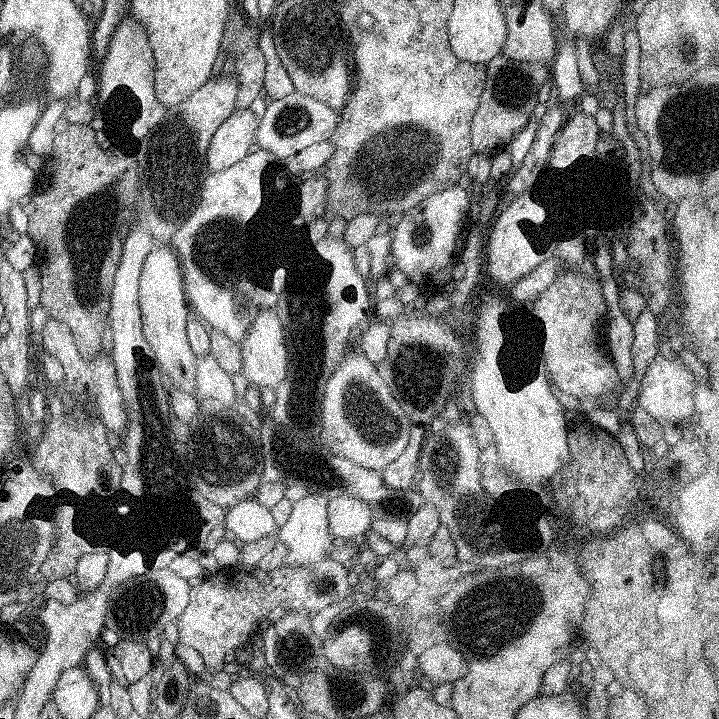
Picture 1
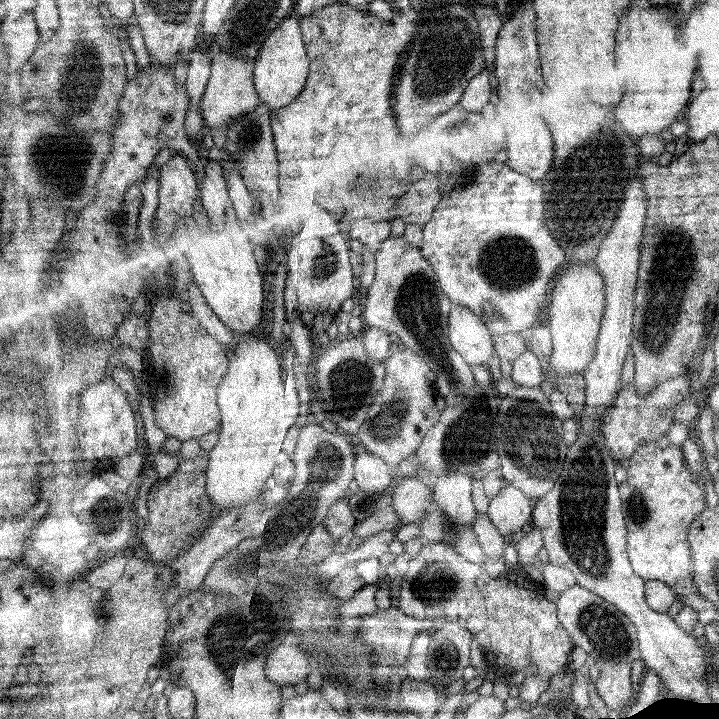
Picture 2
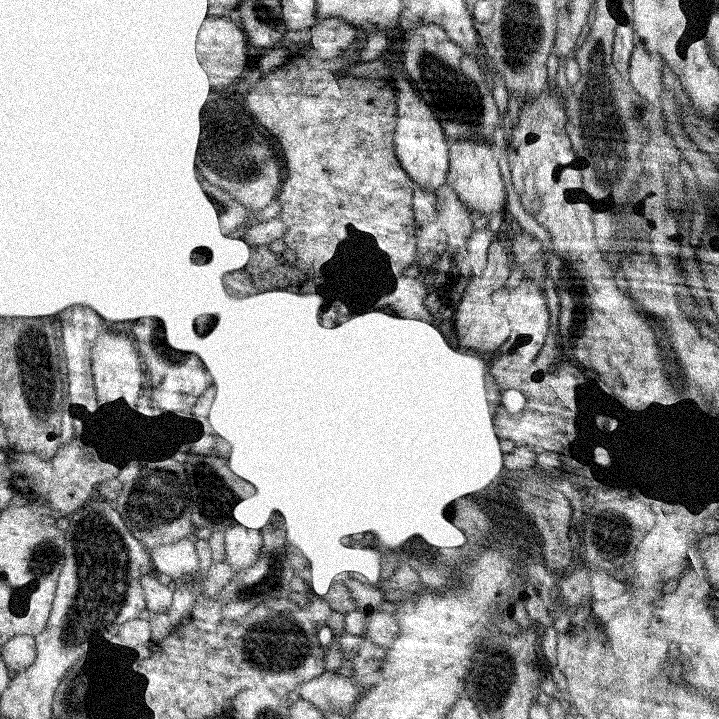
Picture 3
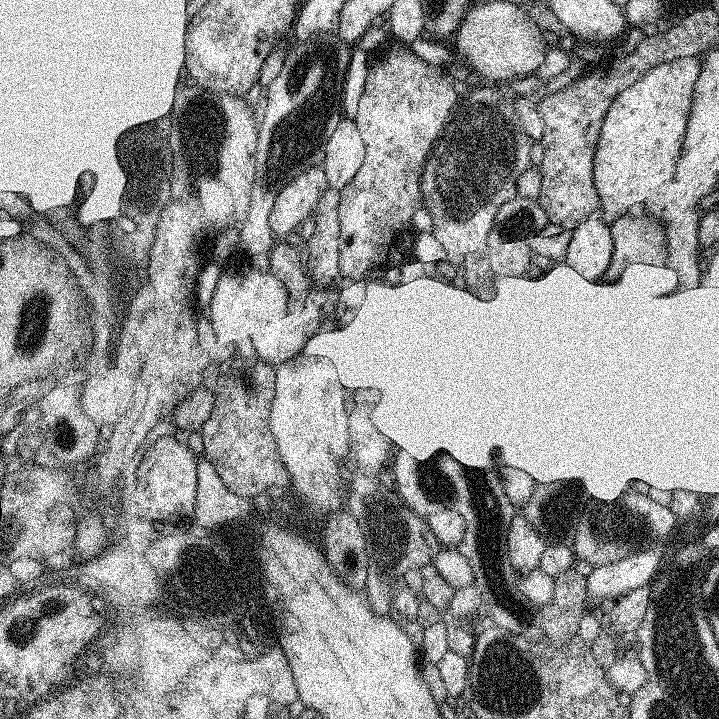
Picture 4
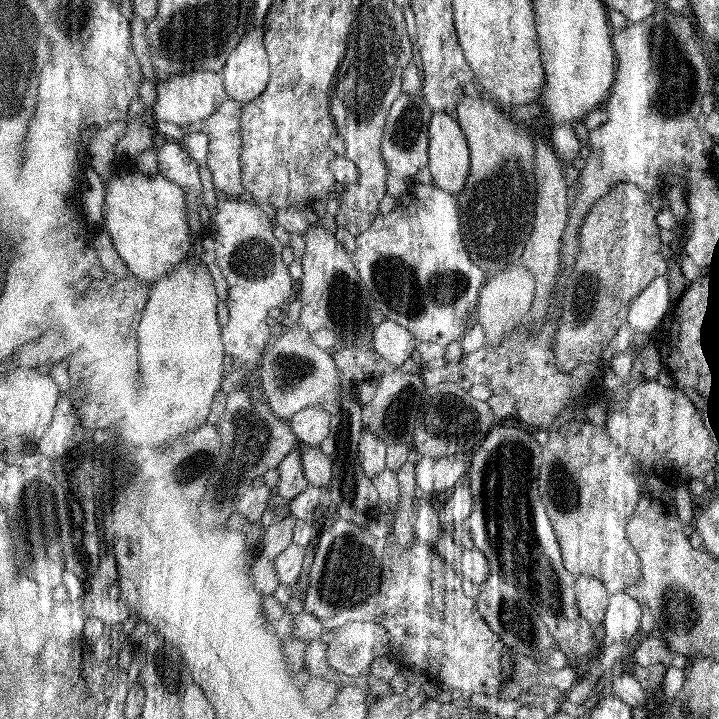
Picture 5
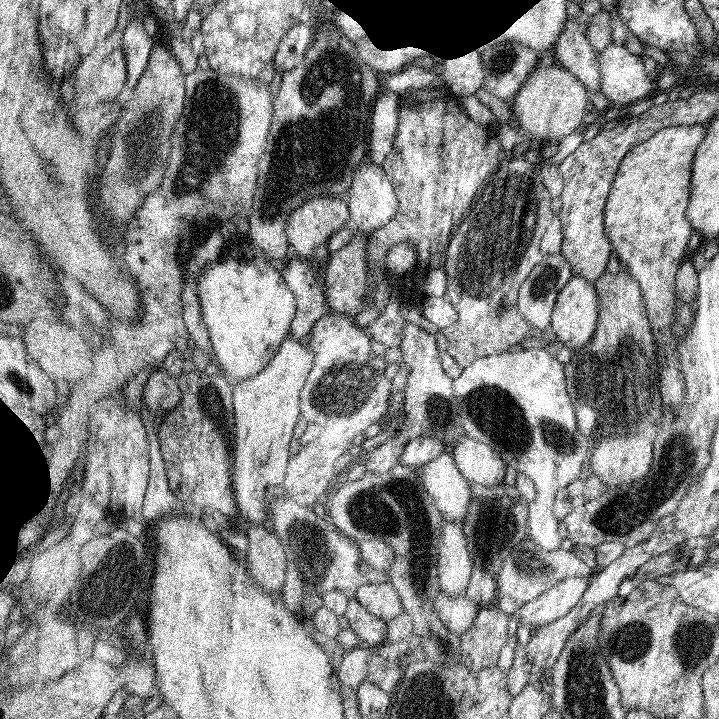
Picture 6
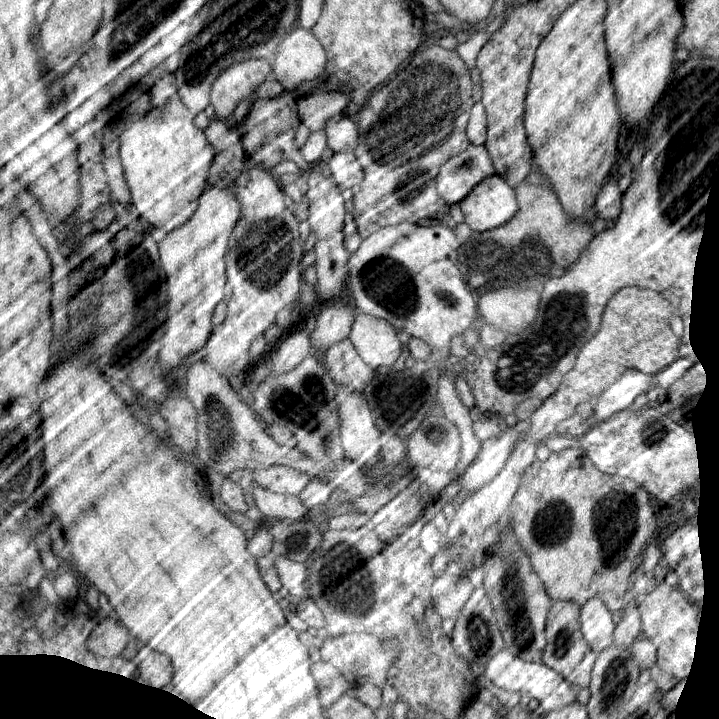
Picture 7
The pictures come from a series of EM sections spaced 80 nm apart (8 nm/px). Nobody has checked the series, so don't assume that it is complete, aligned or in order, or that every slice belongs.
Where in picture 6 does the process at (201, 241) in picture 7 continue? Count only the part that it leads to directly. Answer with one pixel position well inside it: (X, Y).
(266, 409)

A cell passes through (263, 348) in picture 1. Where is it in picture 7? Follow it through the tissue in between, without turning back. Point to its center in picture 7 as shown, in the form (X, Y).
(377, 341)

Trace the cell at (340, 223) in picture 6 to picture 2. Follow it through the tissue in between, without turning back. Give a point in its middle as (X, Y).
(232, 89)

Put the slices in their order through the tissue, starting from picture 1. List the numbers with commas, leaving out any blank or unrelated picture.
1, 2, 3, 5, 4, 6, 7

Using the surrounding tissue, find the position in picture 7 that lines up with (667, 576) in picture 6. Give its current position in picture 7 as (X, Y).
(582, 439)

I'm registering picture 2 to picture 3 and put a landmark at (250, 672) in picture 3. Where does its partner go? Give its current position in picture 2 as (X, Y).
(460, 610)

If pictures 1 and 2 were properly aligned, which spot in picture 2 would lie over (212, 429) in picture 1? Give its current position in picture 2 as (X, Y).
(540, 422)

